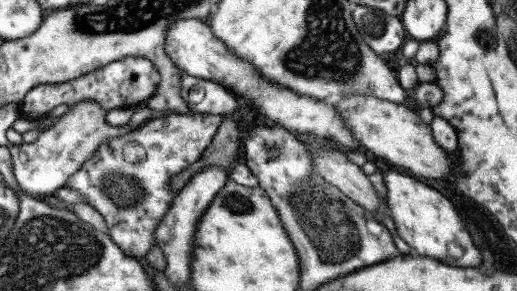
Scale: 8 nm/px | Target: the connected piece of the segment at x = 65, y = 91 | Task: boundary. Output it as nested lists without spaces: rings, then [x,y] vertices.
[[[128,56],[123,60],[115,60],[93,72],[88,72],[79,78],[61,84],[42,84],[32,88],[23,101],[19,103],[21,117],[38,121],[61,104],[73,105],[83,100],[93,100],[105,110],[127,109],[138,107],[155,95],[158,84],[161,82],[157,67],[145,57]]]

